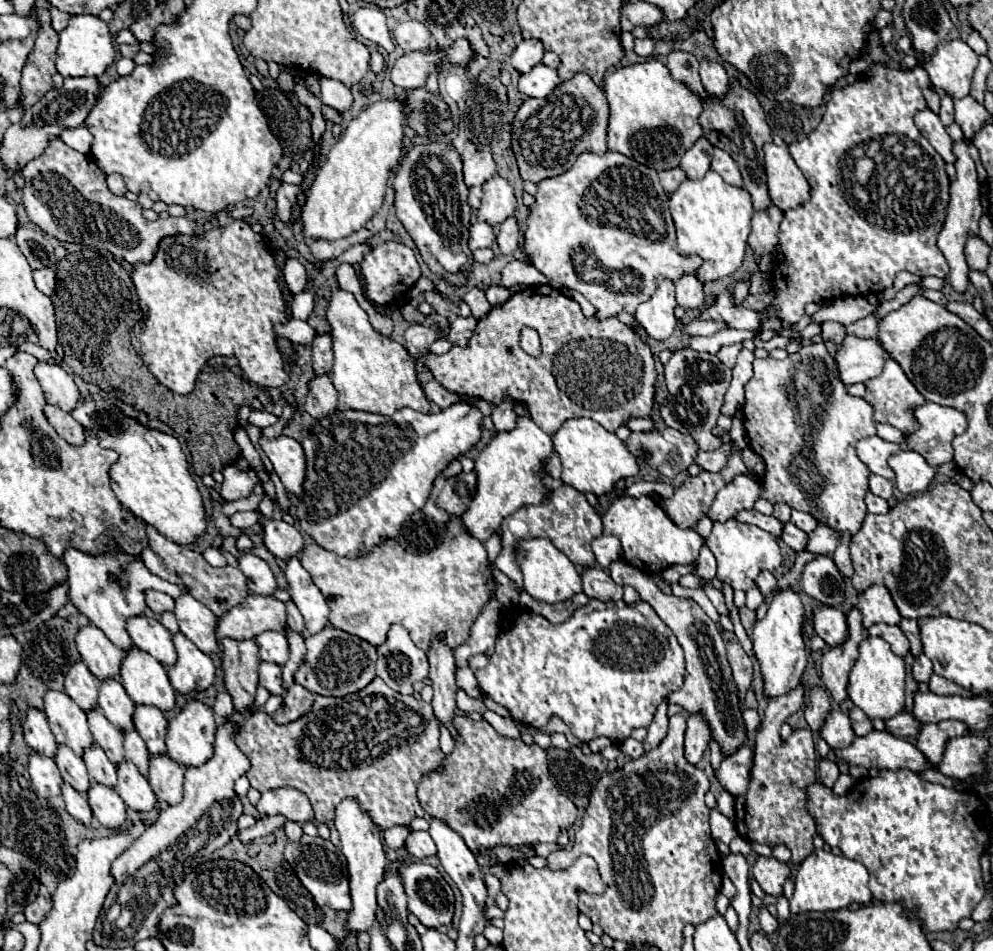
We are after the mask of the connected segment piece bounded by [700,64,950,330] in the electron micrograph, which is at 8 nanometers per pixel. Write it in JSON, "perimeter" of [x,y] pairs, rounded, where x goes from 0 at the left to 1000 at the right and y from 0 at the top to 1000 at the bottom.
{"perimeter":[[[878,67],[866,84],[838,95],[826,132],[810,147],[796,151],[796,162],[818,196],[818,208],[806,219],[790,223],[790,231],[785,236],[790,273],[777,284],[781,307],[777,320],[769,328],[759,328],[739,322],[735,307],[727,307],[721,311],[717,322],[707,326],[705,336],[729,336],[735,345],[761,347],[765,345],[765,336],[775,332],[785,334],[788,339],[804,339],[810,332],[810,322],[814,318],[836,315],[850,309],[884,309],[896,303],[902,288],[908,284],[928,292],[955,290],[955,275],[943,259],[943,250],[947,246],[947,238],[951,238],[951,225],[955,221],[957,189],[953,185],[949,164],[920,130],[922,118],[935,114],[931,105],[933,93],[943,95],[928,69],[900,74],[892,67]]]}

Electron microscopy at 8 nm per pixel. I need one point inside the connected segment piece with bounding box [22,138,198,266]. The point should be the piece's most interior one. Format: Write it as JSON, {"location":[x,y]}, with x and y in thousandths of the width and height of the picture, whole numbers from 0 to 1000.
{"location":[66,206]}

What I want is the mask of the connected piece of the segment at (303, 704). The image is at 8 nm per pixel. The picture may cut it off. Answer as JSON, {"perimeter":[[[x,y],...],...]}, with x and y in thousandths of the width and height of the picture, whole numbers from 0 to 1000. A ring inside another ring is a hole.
{"perimeter":[[[296,719],[296,721],[290,723],[290,728],[286,732],[286,738],[278,747],[278,751],[274,753],[274,757],[278,761],[296,759],[296,757],[300,757],[302,753],[306,753],[314,744],[314,738],[316,738],[316,730],[310,728],[306,721]]]}

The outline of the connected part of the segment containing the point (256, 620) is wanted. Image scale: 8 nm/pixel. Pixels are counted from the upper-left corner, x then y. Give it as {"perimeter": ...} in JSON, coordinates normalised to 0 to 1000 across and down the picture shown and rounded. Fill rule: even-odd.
{"perimeter":[[[252,625],[248,629],[246,635],[234,639],[228,644],[228,648],[224,652],[220,652],[220,673],[224,671],[258,671],[258,667],[264,667],[268,662],[276,662],[276,665],[286,665],[288,660],[288,635],[280,629],[270,629],[270,627],[260,627],[260,625]]]}

